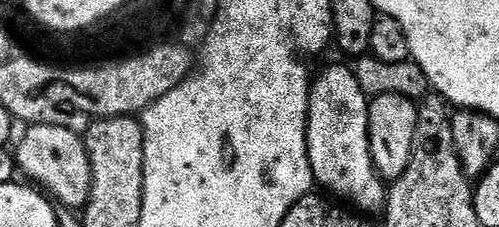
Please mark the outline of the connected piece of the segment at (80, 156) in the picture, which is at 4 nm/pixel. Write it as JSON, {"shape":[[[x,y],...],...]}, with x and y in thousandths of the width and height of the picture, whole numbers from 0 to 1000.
{"shape":[[[104,546],[54,551],[32,656],[32,731],[54,767],[118,912],[162,930],[184,828],[184,731],[176,705],[172,630],[154,573],[120,564]]]}

